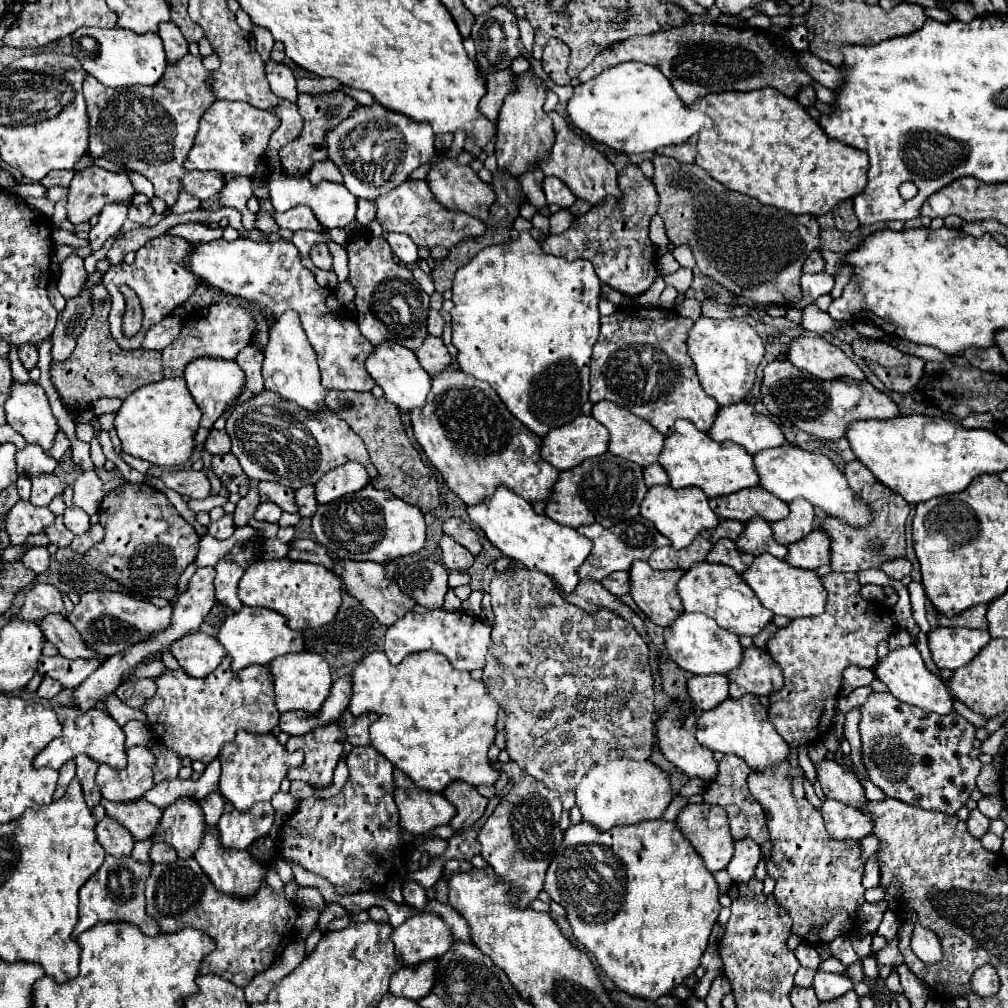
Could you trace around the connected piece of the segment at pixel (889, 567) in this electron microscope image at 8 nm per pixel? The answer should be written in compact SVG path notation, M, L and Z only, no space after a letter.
M893 559L881 565L881 571L885 571L891 579L901 581L905 575L911 573L911 563L907 559Z

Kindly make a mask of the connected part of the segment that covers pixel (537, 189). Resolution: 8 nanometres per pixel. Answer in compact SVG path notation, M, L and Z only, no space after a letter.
M533 169L533 171L525 173L523 179L519 179L523 193L527 195L527 203L533 205L537 211L541 211L547 205L545 195L543 195L543 185L541 185L543 179L545 179L545 175L541 169Z

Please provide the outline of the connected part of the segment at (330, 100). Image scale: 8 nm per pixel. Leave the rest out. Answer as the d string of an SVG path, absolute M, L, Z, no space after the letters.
M329 91L329 93L319 93L319 95L299 95L299 113L305 121L303 131L297 139L293 139L291 143L281 147L281 167L285 171L285 175L291 177L305 177L309 173L309 169L313 167L313 163L317 161L325 161L327 159L327 143L325 137L329 131L333 131L339 123L343 123L343 119L347 119L349 115L353 115L355 107L359 107L359 103L345 95L343 91Z

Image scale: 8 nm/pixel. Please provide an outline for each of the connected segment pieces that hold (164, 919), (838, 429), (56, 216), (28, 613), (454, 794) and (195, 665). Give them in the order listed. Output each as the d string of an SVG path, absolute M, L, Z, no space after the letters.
M195 859L153 865L145 887L145 909L157 921L161 933L175 933L185 927L207 933L215 941L215 951L203 957L199 975L213 973L237 987L245 987L257 973L269 969L281 957L281 945L285 949L297 937L297 911L283 893L273 893L269 885L263 885L251 901L219 893Z
M787 359L773 361L763 371L761 399L769 413L781 417L785 415L795 427L807 431L809 435L819 437L821 441L839 441L845 437L847 427L853 421L863 419L895 419L899 417L899 407L891 401L889 395L877 391L871 383L857 383L853 379L835 379L823 381L809 375L803 369L797 369Z
M59 201L55 203L55 213L53 213L53 227L63 227L67 231L73 231L75 225L67 219L67 213L65 213L65 201Z
M35 583L27 587L23 597L23 609L19 613L21 619L39 623L47 613L61 613L63 611L63 599L61 593L47 583Z
M455 781L443 791L443 795L457 807L457 815L451 821L455 831L467 831L485 813L487 799L479 795L469 783Z
M201 631L189 633L171 643L169 651L179 661L179 667L191 677L203 677L211 673L225 657L225 649L215 643L215 637Z

